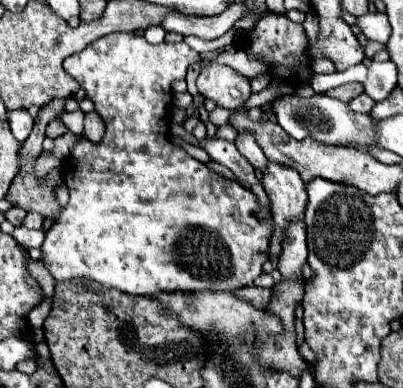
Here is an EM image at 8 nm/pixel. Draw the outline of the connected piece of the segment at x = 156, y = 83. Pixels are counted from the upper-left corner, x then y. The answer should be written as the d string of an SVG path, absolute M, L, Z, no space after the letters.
M108 34L90 46L86 46L82 52L72 54L64 60L64 70L78 80L78 84L86 90L86 96L96 104L96 112L106 124L106 134L100 144L92 144L86 138L80 138L70 154L70 164L62 170L64 184L70 190L70 200L64 206L60 218L52 224L52 228L46 232L42 252L44 252L44 264L54 276L54 280L70 280L70 278L88 278L98 284L104 284L106 288L116 288L126 294L140 294L140 296L154 296L158 292L176 292L176 290L228 290L234 292L244 286L252 286L254 280L262 274L262 264L268 260L268 236L272 234L270 222L264 218L258 220L256 212L260 210L258 198L242 188L240 184L212 172L206 164L198 162L196 158L188 156L182 148L174 146L168 138L168 104L172 102L172 80L186 78L186 70L192 62L198 62L200 54L192 50L186 42L180 44L148 44L142 36L136 34Z

